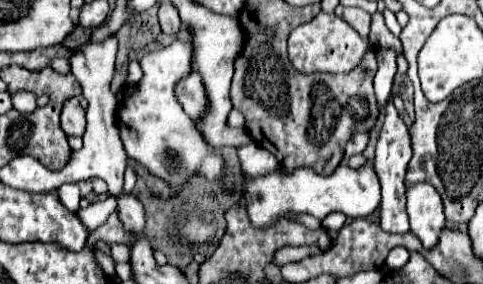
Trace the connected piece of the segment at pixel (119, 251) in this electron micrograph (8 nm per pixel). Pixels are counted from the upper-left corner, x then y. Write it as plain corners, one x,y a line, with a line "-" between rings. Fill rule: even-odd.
114,243
114,245
112,245
112,259
114,259
116,263
122,263
122,261
128,263
128,259
130,259
130,247

